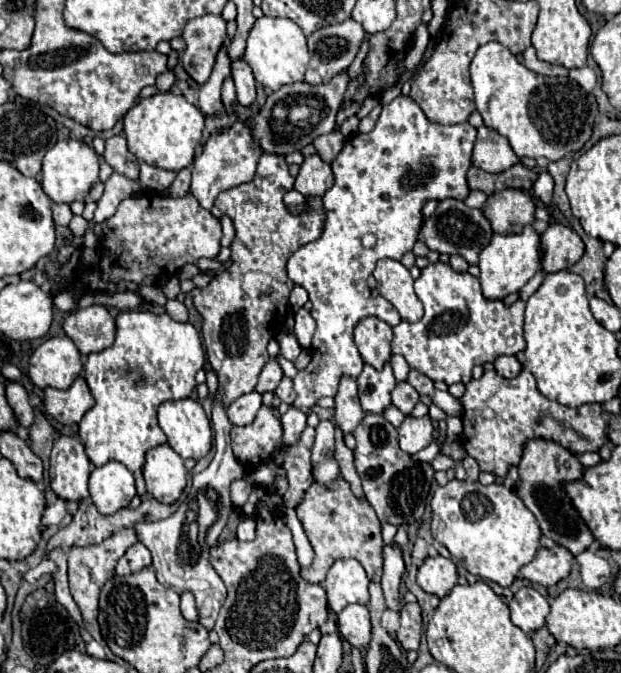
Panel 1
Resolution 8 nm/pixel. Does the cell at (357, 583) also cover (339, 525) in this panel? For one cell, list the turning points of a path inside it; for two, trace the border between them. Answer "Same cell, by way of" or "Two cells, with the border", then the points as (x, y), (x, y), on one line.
Two cells, with the border (321, 584), (325, 580), (331, 566), (337, 560), (347, 558), (358, 560), (363, 565), (363, 568), (365, 568), (370, 581)

